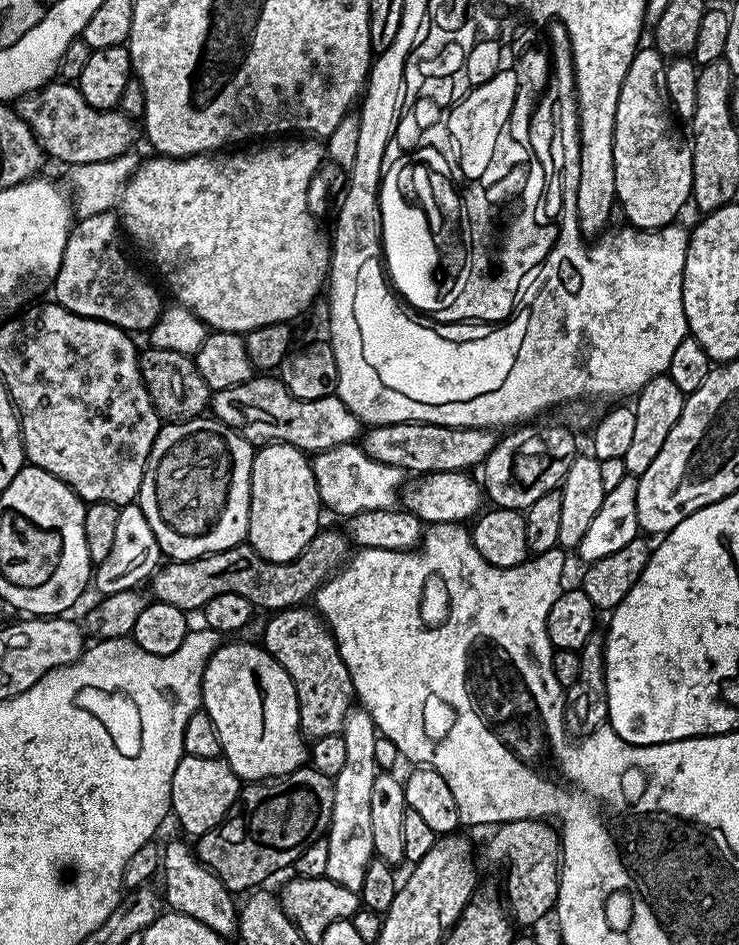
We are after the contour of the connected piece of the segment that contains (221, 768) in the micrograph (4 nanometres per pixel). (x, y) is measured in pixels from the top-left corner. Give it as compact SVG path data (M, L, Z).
M183 756L174 770L172 779L171 815L192 835L199 838L206 830L219 828L233 804L236 803L242 781L236 771L223 758L194 758Z

